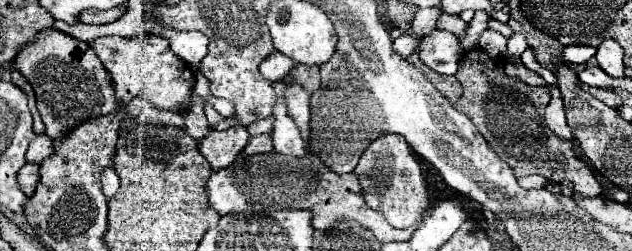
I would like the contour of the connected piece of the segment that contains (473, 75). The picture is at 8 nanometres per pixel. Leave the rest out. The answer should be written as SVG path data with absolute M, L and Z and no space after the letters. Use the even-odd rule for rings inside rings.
M470 50L464 54L460 68L456 72L458 82L462 84L462 98L456 102L456 110L466 114L492 146L492 150L508 162L514 170L518 184L522 188L544 188L546 180L558 184L562 178L568 178L574 184L574 192L584 196L598 196L600 184L592 169L572 150L572 142L558 138L544 122L544 108L550 102L548 88L534 88L516 78L506 76L502 60L490 58L482 50ZM540 174L540 176L530 176ZM544 176L544 178L542 178Z

